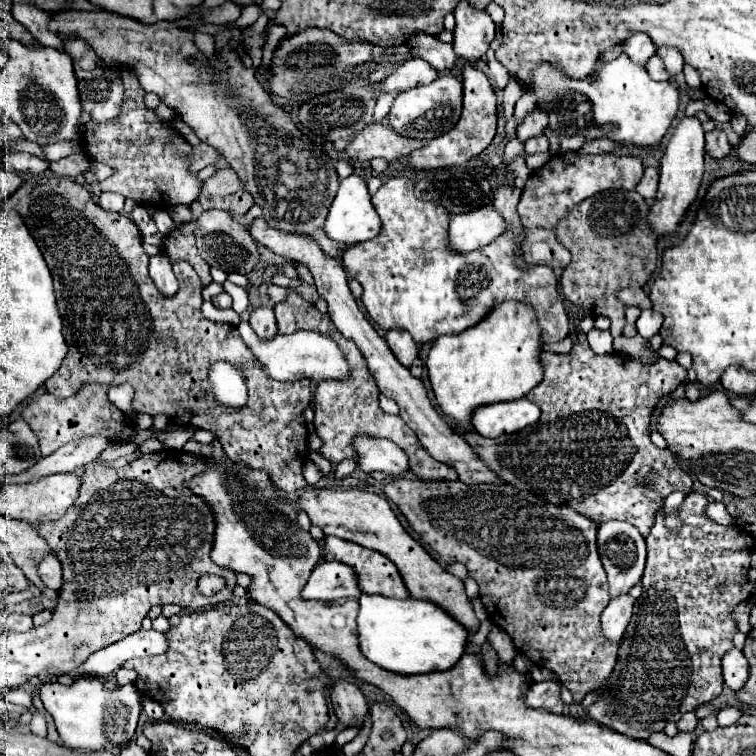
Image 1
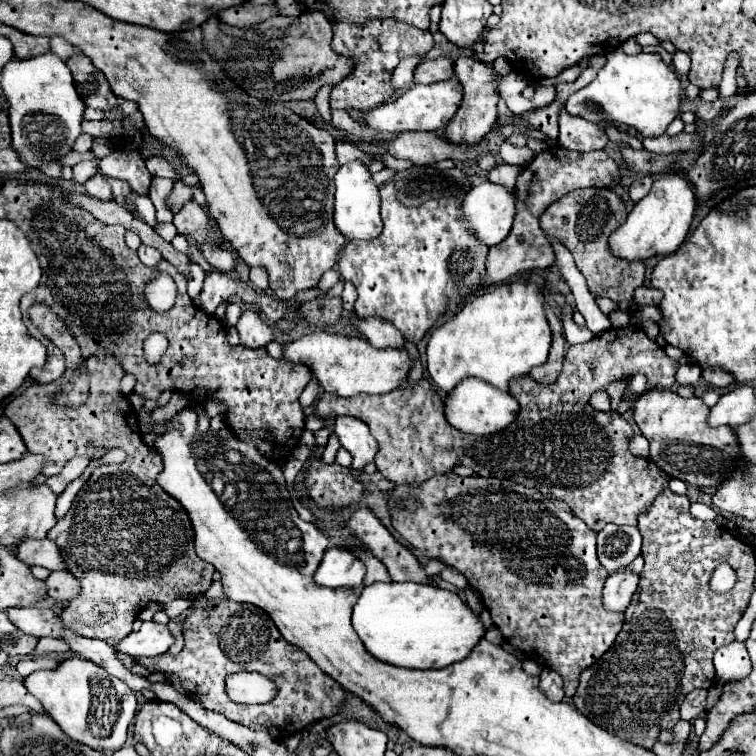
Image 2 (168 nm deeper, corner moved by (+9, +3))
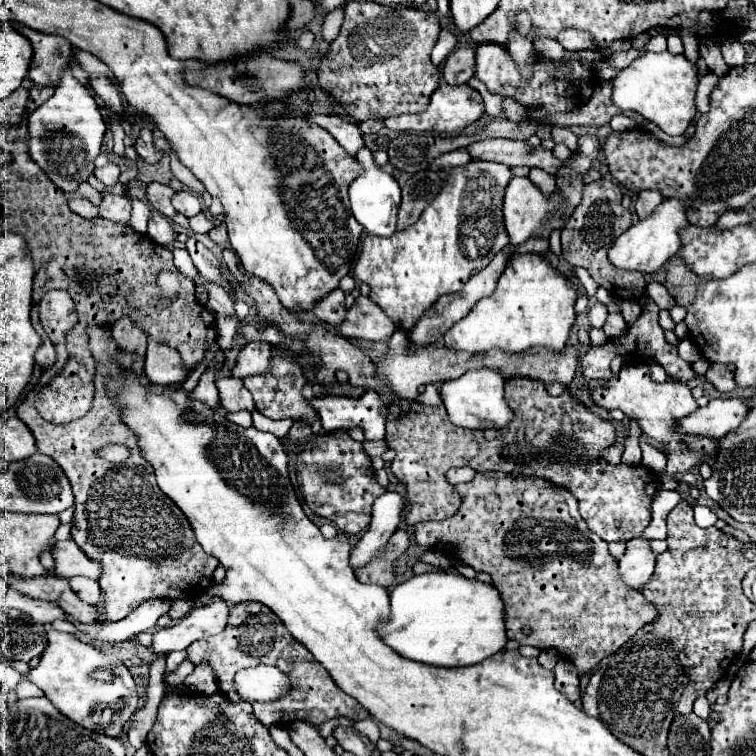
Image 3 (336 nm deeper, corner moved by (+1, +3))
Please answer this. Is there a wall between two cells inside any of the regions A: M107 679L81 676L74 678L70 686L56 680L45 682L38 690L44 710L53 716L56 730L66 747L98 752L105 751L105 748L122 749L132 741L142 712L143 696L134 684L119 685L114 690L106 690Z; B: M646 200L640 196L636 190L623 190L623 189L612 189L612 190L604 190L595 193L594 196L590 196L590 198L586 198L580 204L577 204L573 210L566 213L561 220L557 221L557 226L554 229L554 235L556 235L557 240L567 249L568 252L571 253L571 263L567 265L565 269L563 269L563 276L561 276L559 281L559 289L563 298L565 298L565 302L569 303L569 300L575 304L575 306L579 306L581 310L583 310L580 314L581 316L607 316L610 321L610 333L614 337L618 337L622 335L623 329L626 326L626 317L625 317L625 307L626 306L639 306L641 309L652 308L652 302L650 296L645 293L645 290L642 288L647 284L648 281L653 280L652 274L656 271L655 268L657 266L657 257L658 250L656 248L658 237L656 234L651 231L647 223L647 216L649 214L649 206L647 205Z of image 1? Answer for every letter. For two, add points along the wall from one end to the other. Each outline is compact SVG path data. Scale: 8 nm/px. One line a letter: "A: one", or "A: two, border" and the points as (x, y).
A: one
B: two, border (641, 287), (632, 286), (624, 288), (617, 294), (626, 305)

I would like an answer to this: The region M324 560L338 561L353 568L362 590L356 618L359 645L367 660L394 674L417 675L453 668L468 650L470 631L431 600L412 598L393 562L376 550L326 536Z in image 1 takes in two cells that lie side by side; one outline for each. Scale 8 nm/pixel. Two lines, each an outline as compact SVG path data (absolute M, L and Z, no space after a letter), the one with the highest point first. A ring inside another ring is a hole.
M326 536L325 542L322 544L322 551L324 552L324 560L338 561L353 568L358 576L358 586L362 593L379 594L380 596L397 599L404 599L410 596L399 570L389 558L383 556L380 552L369 550L369 548L359 546L359 544L336 538L336 536Z
M362 593L356 618L359 645L367 660L394 674L417 675L453 668L468 650L470 631L431 600Z

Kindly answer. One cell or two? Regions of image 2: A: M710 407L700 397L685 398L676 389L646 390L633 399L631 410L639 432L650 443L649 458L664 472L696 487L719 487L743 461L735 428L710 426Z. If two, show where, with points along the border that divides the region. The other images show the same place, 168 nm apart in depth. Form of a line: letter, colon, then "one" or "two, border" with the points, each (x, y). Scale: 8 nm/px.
A: one

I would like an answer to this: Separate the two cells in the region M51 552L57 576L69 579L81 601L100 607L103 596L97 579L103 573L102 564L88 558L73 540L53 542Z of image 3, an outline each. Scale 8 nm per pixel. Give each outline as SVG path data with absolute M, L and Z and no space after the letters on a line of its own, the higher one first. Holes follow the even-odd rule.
M73 540L53 542L51 552L57 576L69 580L77 576L97 580L103 573L102 564L88 558Z
M72 577L69 580L72 591L81 601L90 605L101 606L103 596L98 580L87 579L87 577Z

